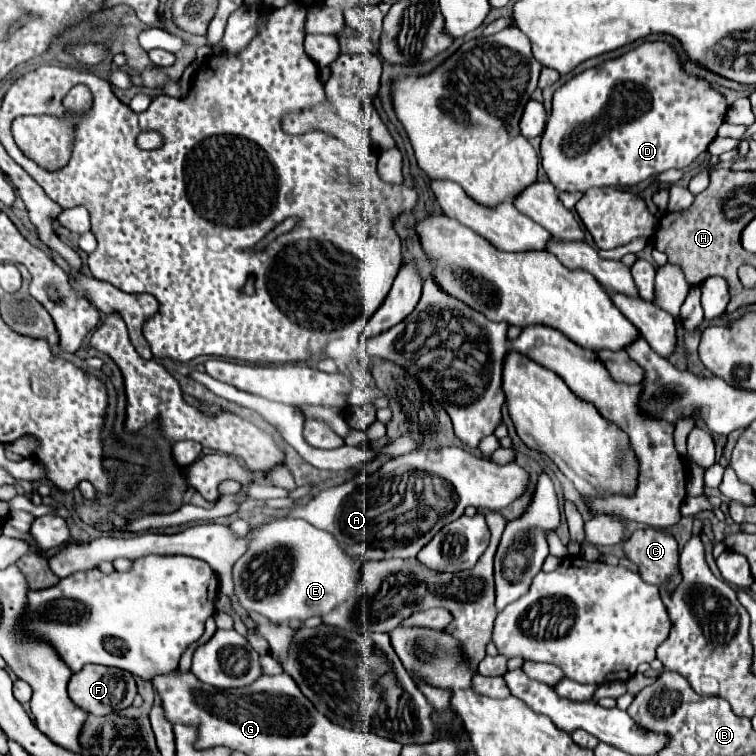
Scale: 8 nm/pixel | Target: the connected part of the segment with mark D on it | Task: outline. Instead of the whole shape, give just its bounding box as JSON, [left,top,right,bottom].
[541,42,727,192]

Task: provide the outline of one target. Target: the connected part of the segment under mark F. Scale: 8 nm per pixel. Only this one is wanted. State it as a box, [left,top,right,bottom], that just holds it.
[69,664,137,716]

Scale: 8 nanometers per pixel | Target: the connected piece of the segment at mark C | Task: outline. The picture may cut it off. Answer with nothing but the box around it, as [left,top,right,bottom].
[625,528,679,586]

